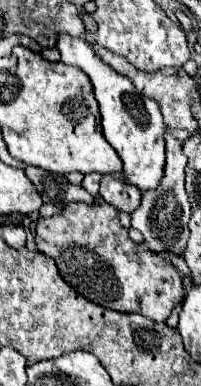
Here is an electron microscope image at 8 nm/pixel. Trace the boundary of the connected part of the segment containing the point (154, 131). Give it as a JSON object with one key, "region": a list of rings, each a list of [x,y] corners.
{"region":[[[60,35],[56,47],[62,53],[62,63],[84,71],[94,85],[94,95],[102,115],[102,131],[124,163],[126,181],[142,191],[156,189],[164,175],[164,121],[156,101],[138,93],[132,81],[108,67],[82,37]]]}

